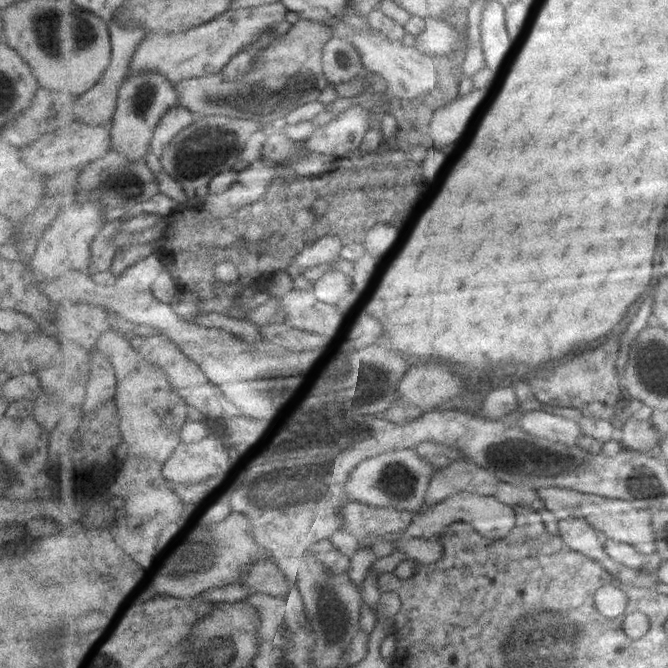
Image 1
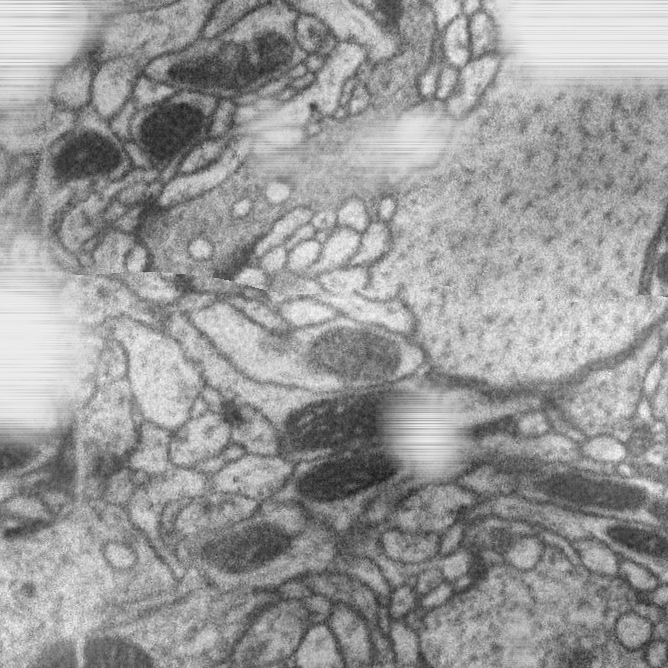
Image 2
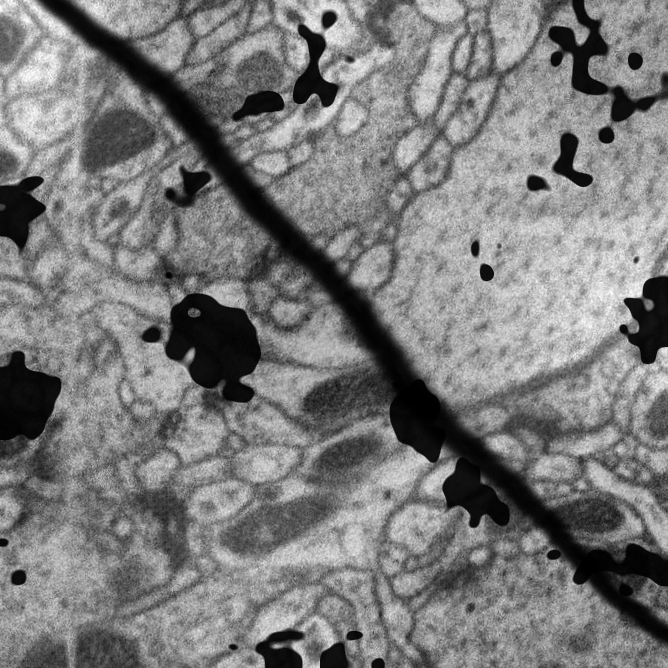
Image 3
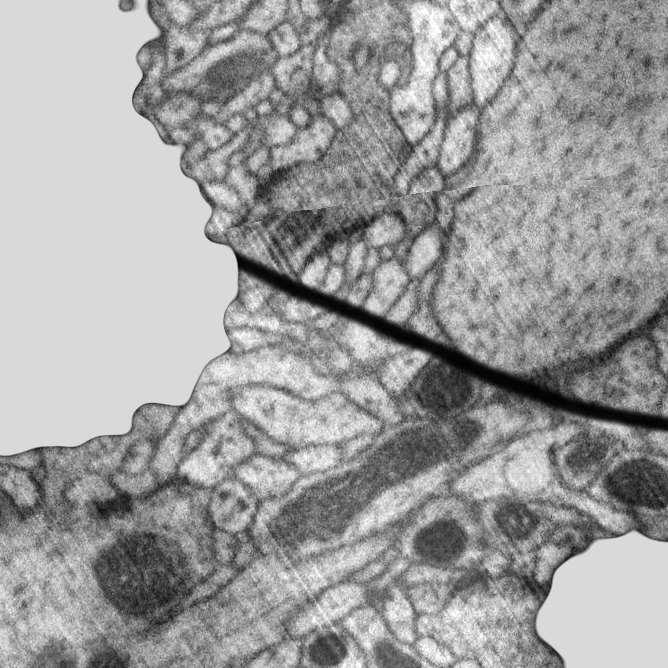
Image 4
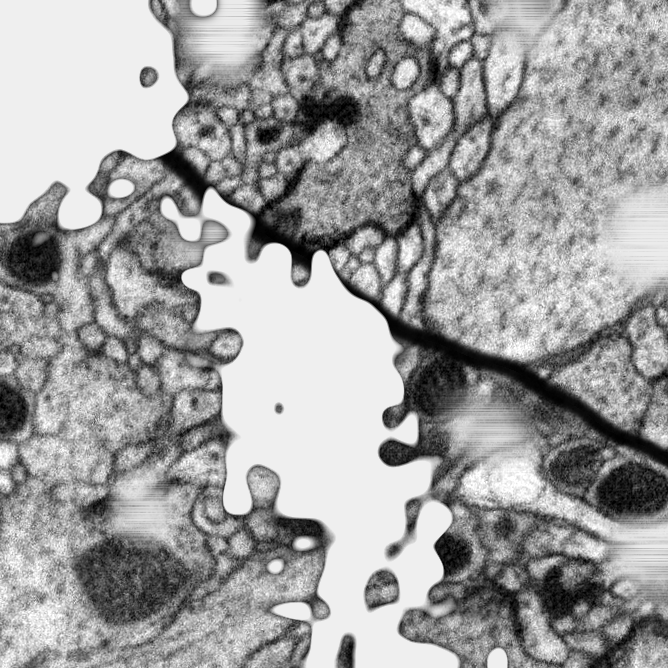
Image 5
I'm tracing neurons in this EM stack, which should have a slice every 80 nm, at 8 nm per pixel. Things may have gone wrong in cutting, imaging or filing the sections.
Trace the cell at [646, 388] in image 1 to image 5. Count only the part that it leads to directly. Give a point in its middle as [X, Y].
[662, 430]

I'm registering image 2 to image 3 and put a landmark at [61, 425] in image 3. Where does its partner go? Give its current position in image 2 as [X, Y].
[71, 434]

